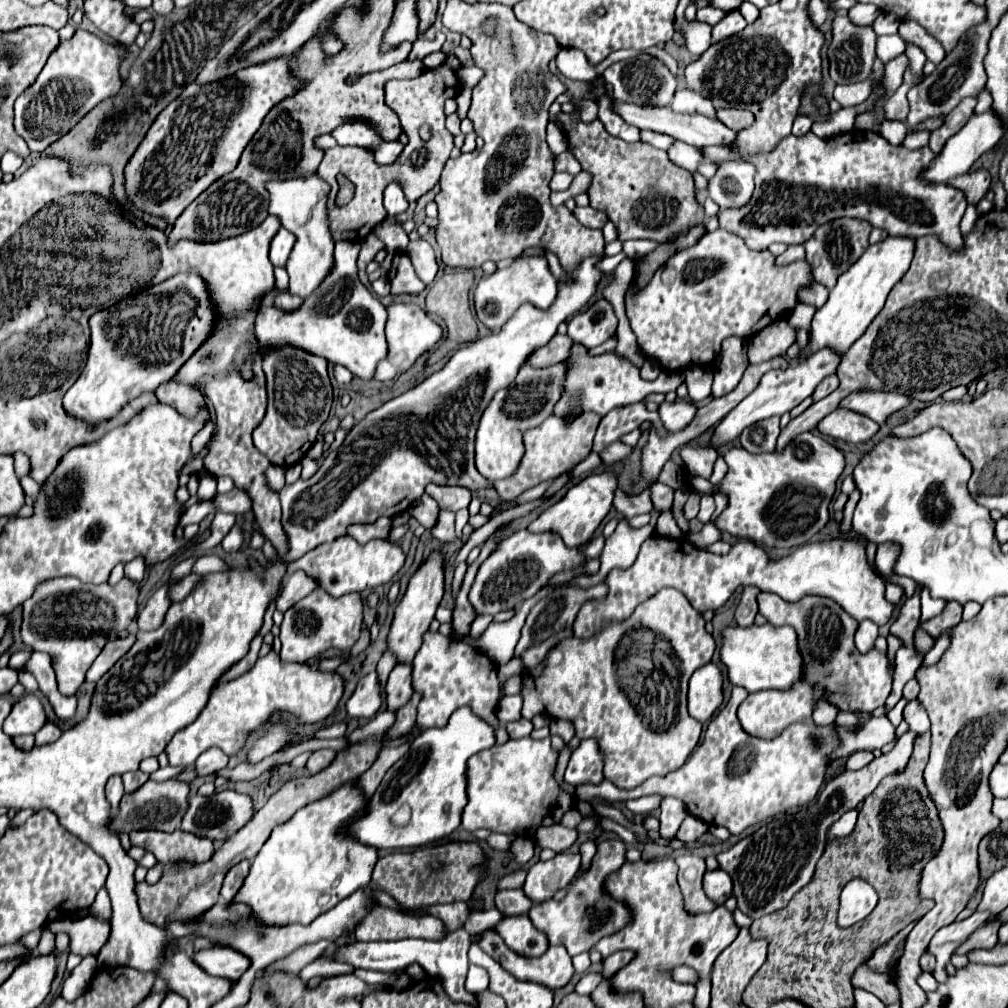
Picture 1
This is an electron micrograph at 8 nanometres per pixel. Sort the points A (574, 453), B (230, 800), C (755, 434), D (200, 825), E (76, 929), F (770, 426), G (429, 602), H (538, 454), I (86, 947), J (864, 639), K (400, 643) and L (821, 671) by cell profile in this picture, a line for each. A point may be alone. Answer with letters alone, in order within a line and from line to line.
A H
B D
C F
E I
G K
J
L

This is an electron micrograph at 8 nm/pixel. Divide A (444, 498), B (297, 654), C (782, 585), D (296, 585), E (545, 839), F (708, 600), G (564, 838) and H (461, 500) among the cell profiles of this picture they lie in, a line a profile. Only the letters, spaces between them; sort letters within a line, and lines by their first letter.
A H
B
C F
D
E G

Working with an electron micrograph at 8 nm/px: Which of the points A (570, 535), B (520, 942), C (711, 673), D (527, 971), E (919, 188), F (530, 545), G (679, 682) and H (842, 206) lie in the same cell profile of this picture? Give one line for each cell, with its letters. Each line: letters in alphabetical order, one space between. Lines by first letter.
A
B
C
D
E H
F
G

